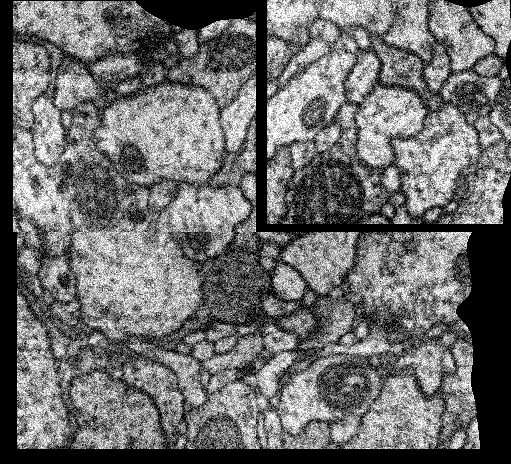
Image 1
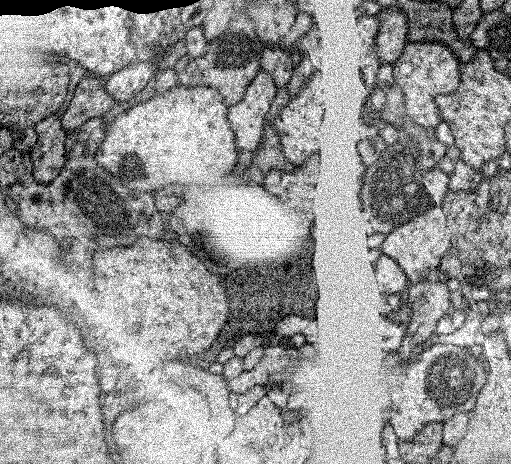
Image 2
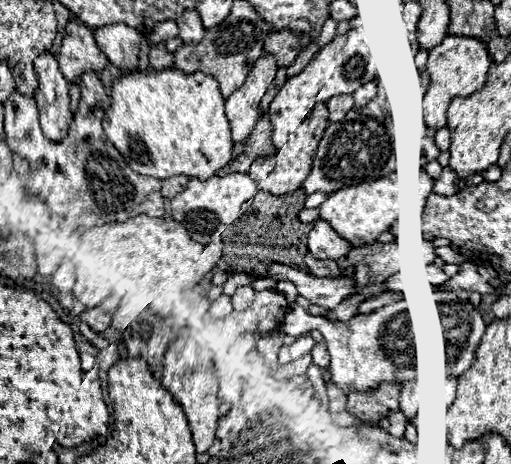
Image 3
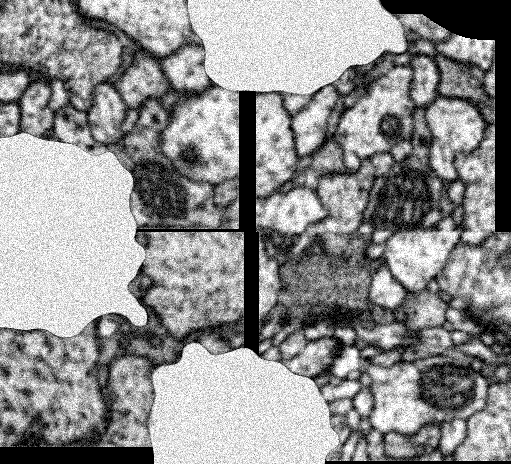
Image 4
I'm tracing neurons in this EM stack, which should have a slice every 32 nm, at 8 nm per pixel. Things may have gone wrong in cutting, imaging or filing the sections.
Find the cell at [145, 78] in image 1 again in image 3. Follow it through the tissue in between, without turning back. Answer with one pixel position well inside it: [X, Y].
[161, 57]

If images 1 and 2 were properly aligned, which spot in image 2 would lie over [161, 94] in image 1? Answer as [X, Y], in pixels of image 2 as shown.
[169, 96]

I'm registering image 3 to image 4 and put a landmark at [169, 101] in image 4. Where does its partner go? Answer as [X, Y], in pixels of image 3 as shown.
[108, 81]

